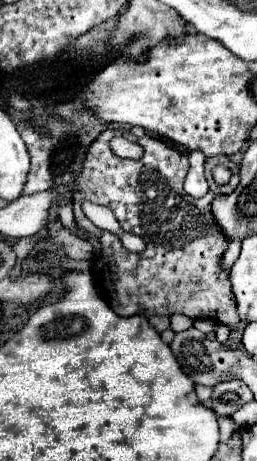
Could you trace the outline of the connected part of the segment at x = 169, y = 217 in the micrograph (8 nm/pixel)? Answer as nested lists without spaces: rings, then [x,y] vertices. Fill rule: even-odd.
[[[105,130],[95,138],[85,156],[83,170],[73,180],[75,224],[87,236],[95,236],[101,244],[101,260],[95,262],[91,274],[111,310],[123,318],[131,314],[171,316],[179,312],[193,320],[203,316],[205,320],[237,330],[239,314],[235,312],[235,294],[231,292],[229,270],[221,268],[221,258],[229,248],[229,240],[221,234],[221,228],[211,214],[211,200],[215,200],[215,196],[231,194],[237,188],[239,164],[225,154],[207,158],[205,178],[209,182],[209,192],[203,198],[193,198],[183,190],[183,180],[189,170],[187,154],[171,146],[143,146],[141,160],[125,160],[117,158],[109,148],[111,138],[115,136],[127,136],[127,132]],[[217,164],[227,164],[233,172],[231,182],[225,186],[215,184],[211,176],[211,168]],[[83,200],[111,208],[125,232],[137,234],[145,240],[145,250],[129,252],[115,234],[99,230],[89,222],[81,210]]]

